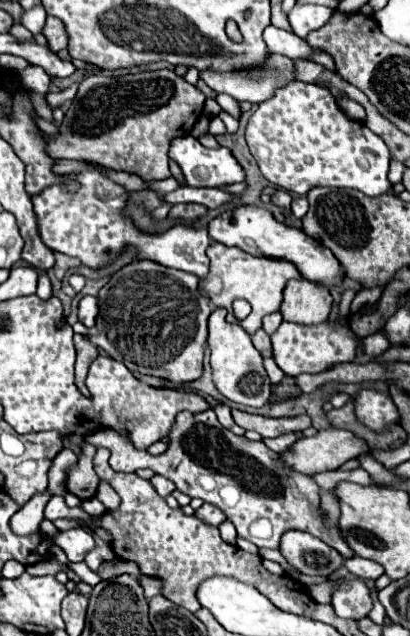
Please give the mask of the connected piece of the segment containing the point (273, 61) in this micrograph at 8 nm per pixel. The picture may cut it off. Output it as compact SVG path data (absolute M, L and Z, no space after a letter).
M271 54L271 58L257 70L241 70L241 72L201 72L205 84L215 92L225 92L235 100L249 100L251 104L259 104L271 98L277 86L291 82L293 76L293 60L287 56Z

